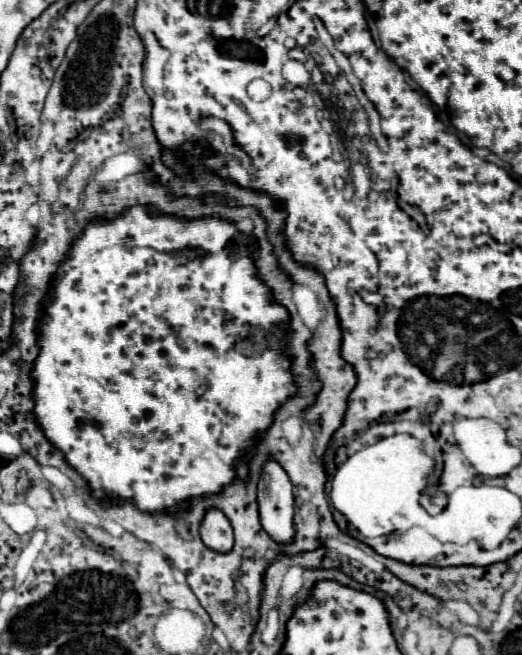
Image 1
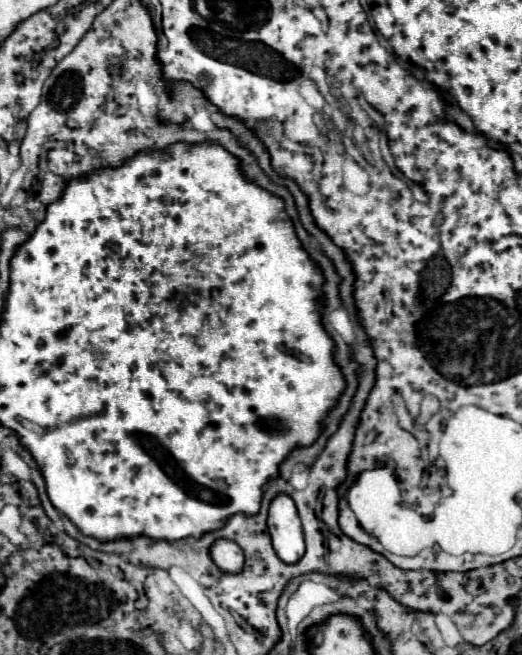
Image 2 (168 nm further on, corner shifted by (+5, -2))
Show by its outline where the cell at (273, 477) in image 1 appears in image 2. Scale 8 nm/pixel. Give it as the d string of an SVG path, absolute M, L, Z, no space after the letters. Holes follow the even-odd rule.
M278 493L268 509L268 533L276 555L284 563L296 563L304 555L304 533L294 501L286 493Z

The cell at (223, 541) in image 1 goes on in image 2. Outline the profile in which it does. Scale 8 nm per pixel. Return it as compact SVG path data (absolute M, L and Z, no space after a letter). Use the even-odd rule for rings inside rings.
M216 539L210 547L210 557L226 573L238 573L244 565L242 549L230 539Z

